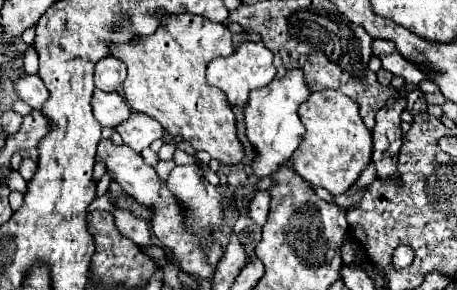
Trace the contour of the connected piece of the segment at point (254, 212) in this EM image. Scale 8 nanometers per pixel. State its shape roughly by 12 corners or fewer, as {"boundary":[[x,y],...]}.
{"boundary":[[262,190],[250,200],[246,218],[254,226],[268,220],[270,196]]}

